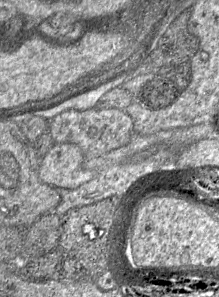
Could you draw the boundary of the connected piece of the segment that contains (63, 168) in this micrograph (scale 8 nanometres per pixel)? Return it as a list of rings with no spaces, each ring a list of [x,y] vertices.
[[[55,143],[40,160],[39,178],[54,188],[75,189],[95,177],[95,172],[83,168],[85,160],[77,145]]]

